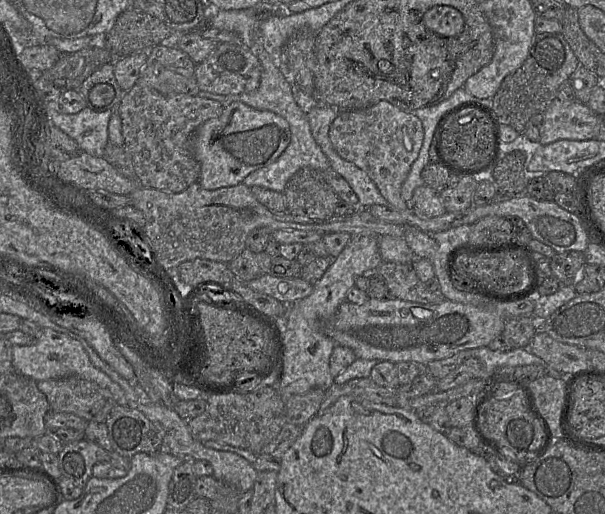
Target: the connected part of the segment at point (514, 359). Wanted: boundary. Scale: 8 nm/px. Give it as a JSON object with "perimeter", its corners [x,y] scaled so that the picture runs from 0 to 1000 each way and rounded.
{"perimeter":[[[793,675],[775,679],[774,685],[779,695],[788,696],[800,708],[805,728],[821,718],[850,718],[855,712],[901,708],[898,698],[878,687],[873,677],[817,683],[807,675]]]}

